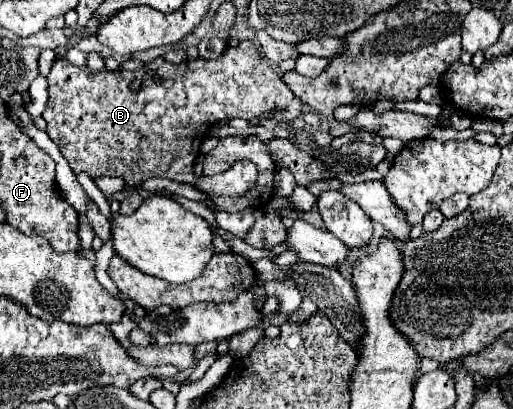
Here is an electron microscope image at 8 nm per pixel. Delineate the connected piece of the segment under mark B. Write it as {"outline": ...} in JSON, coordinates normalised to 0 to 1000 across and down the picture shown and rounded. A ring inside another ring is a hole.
{"outline":[[[468,100],[460,115],[444,115],[433,139],[405,149],[405,144],[378,144],[359,149],[359,178],[335,178],[316,203],[292,193],[277,169],[265,174],[195,174],[175,178],[172,164],[148,164],[133,144],[109,144],[105,164],[94,183],[94,257],[82,286],[90,291],[94,335],[113,355],[129,394],[136,399],[140,418],[168,423],[183,433],[238,433],[250,457],[269,457],[292,433],[324,433],[347,447],[366,447],[394,472],[413,479],[476,477],[501,438],[501,411],[483,391],[462,394],[439,421],[398,433],[378,428],[378,389],[386,384],[390,345],[402,330],[409,306],[468,286],[468,291],[495,291],[495,286],[530,286],[542,301],[569,301],[589,276],[589,247],[554,208],[546,183],[522,159],[522,149],[507,134],[503,115],[491,100]],[[273,193],[281,213],[269,227],[257,227],[250,203]]]}

